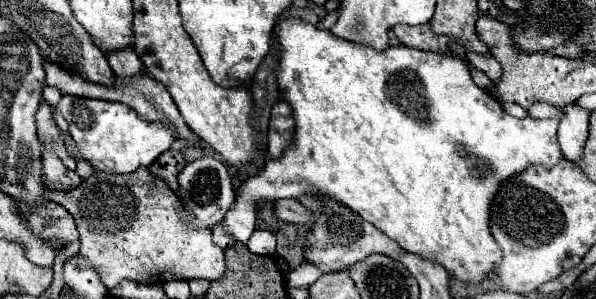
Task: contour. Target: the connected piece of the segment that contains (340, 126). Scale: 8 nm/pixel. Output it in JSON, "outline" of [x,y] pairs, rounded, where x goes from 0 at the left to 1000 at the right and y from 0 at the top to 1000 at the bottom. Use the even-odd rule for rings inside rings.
{"outline":[[[503,57],[470,64],[466,90],[463,90],[463,137],[466,137],[463,278],[466,278],[466,298],[470,298],[477,338],[490,358],[490,385],[497,398],[497,438],[493,438],[493,458],[487,472],[487,492],[477,505],[473,525],[450,538],[436,585],[430,585],[430,592],[406,612],[403,659],[396,659],[389,699],[376,726],[383,779],[389,779],[396,793],[396,806],[416,813],[416,799],[426,779],[430,686],[440,666],[460,666],[460,672],[463,666],[483,666],[483,659],[500,666],[503,652],[557,659],[567,679],[581,686],[584,699],[597,706],[607,732],[614,732],[628,759],[634,759],[641,779],[648,779],[654,799],[661,799],[678,839],[701,846],[711,866],[735,873],[738,886],[748,893],[748,906],[755,920],[765,920],[775,940],[802,946],[802,940],[815,933],[829,906],[832,880],[839,873],[839,826],[832,819],[832,806],[826,806],[826,786],[822,786],[822,766],[819,766],[819,732],[822,732],[819,699],[822,699],[826,659],[829,659],[836,619],[846,599],[879,572],[879,559],[886,559],[889,545],[913,545],[916,559],[926,559],[926,552],[936,545],[936,532],[943,525],[943,505],[940,505],[940,485],[933,472],[933,431],[936,431],[936,411],[940,411],[946,378],[940,371],[926,398],[893,398],[893,391],[866,398],[866,391],[849,385],[839,365],[839,344],[826,318],[809,304],[792,271],[785,211],[779,211],[772,191],[738,184],[738,177],[715,177],[715,171],[701,171],[701,164],[691,164],[691,157],[678,157],[678,151],[651,157],[644,171],[631,171],[631,164],[624,164],[617,151],[607,151],[607,144],[591,144],[591,137],[581,137],[581,130],[567,130],[550,97],[534,97],[530,84],[520,84],[520,77],[507,70]]]}

